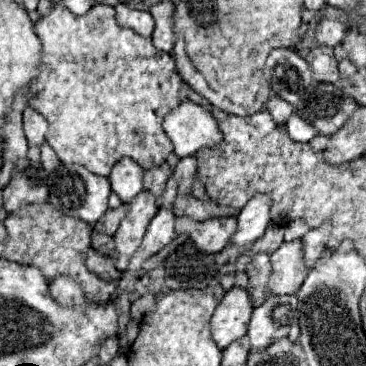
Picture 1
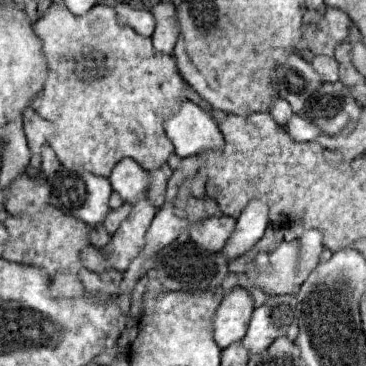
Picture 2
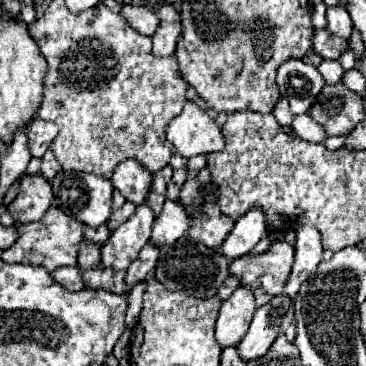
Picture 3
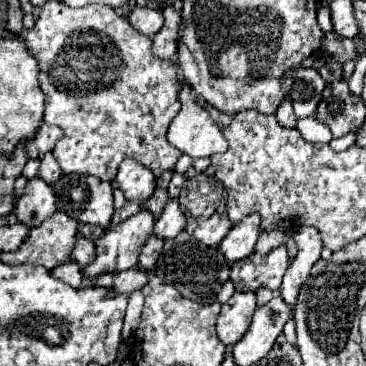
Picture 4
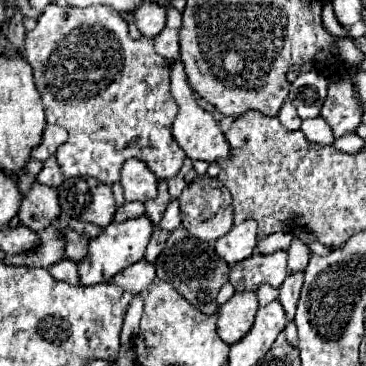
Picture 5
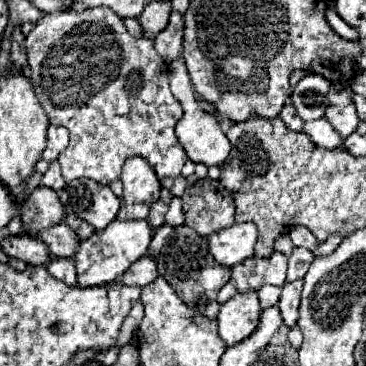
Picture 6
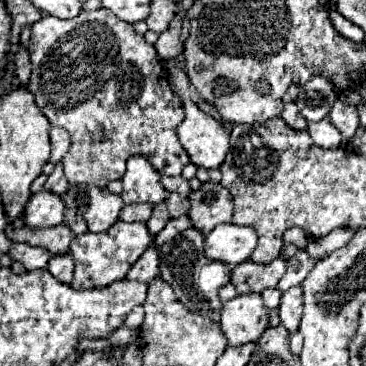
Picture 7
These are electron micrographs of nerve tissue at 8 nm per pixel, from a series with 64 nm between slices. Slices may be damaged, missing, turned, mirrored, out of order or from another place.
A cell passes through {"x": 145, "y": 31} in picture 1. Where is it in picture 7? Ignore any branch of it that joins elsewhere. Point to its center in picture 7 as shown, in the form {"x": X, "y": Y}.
{"x": 163, "y": 9}

